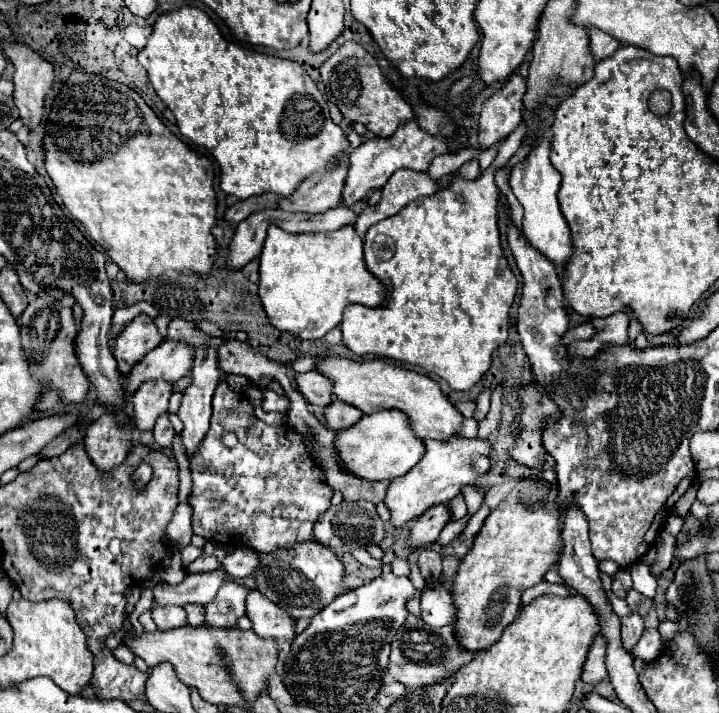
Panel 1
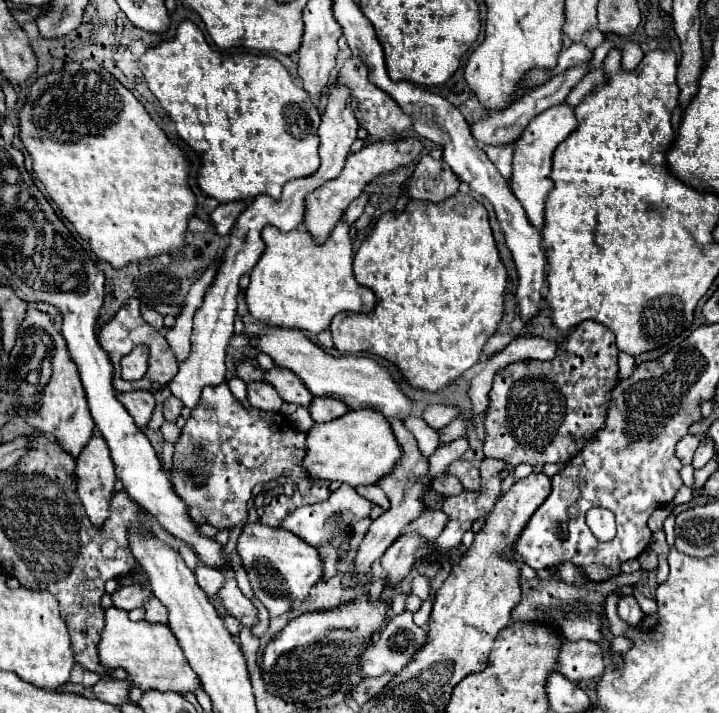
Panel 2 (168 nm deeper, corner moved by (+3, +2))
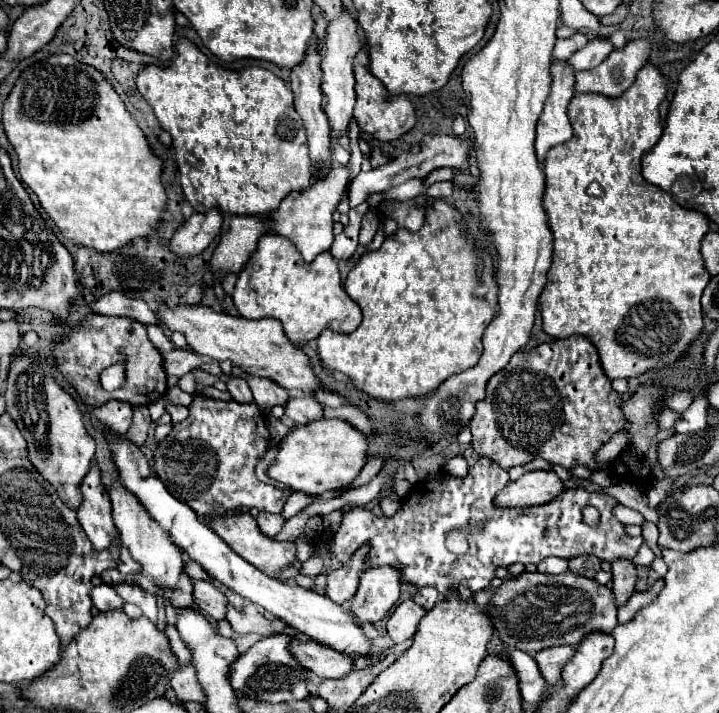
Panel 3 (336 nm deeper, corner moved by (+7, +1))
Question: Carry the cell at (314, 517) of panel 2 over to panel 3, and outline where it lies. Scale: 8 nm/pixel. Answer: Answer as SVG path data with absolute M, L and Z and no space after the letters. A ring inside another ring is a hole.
M258 513L256 515L256 521L258 521L258 527L264 535L268 537L274 537L276 533L280 533L280 529L284 527L284 517L282 515L272 515L272 513Z

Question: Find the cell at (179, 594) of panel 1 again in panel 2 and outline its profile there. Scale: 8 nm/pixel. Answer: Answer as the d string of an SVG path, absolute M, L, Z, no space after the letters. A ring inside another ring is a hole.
M132 584L132 586L118 586L110 598L116 608L128 612L132 608L142 606L146 602L146 598L150 598L150 596L152 596L150 590L142 590L138 584Z

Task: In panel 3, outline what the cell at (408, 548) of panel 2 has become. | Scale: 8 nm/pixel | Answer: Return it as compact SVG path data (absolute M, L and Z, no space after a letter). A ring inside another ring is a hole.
M394 565L370 567L360 577L352 611L360 623L380 621L400 597L400 569Z

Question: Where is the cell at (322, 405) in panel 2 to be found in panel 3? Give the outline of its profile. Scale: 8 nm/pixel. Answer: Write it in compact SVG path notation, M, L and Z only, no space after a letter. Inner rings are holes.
M290 397L286 407L286 417L296 425L306 425L310 421L324 417L324 407L314 397Z

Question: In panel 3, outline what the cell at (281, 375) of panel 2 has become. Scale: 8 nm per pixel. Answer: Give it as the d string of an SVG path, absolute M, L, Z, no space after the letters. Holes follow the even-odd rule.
M240 371L240 377L248 381L252 393L254 393L254 401L262 413L270 413L270 409L274 405L284 405L290 399L290 393L284 387L280 387L278 383L274 383L272 379L246 375L244 371Z

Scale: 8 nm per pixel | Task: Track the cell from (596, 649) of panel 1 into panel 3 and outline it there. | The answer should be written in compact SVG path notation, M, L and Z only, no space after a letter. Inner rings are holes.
M568 645L550 647L550 649L536 653L534 659L538 661L538 667L550 687L556 687L562 681L564 665L574 657L574 653L576 653L576 647L568 647Z

